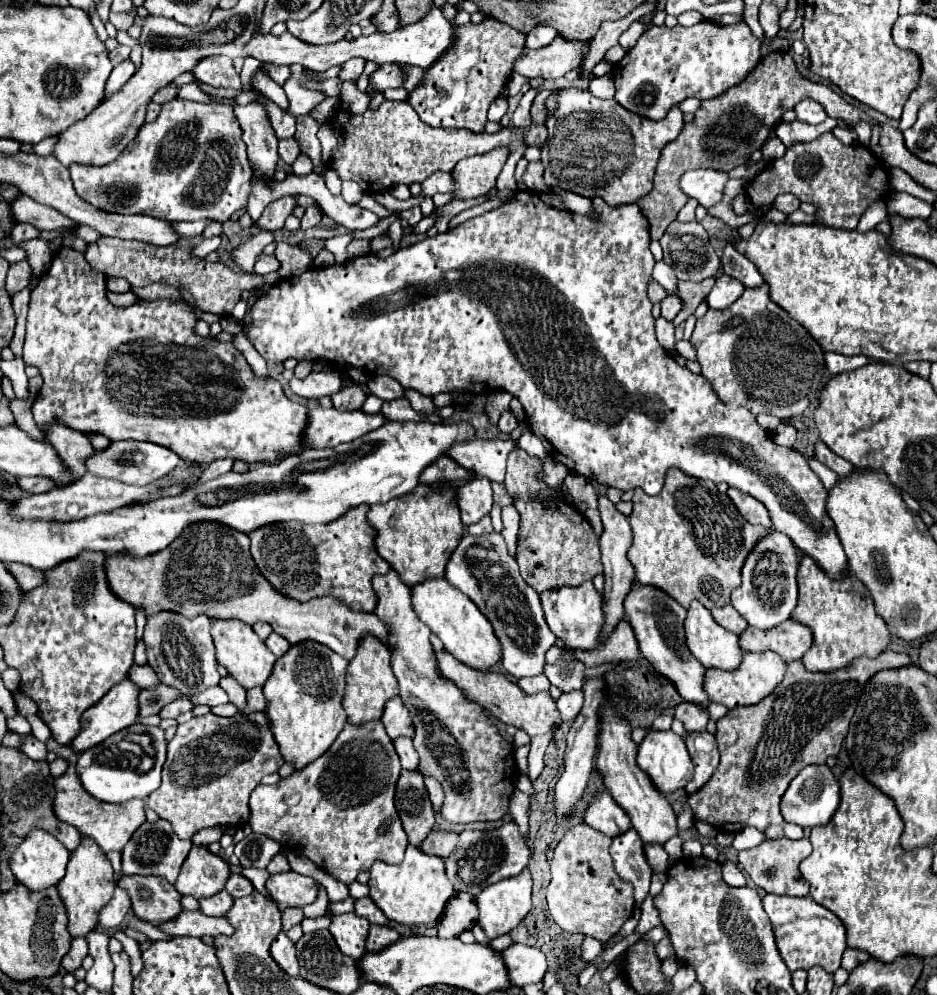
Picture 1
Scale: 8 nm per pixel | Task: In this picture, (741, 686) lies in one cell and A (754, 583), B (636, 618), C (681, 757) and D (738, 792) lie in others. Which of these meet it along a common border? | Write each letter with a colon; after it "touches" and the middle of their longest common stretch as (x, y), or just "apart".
A: apart
B: touches (705, 689)
C: apart
D: touches (767, 696)

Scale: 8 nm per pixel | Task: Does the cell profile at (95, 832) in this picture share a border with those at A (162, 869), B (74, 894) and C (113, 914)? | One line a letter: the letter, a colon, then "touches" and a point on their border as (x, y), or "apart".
A: touches (131, 834)
B: touches (94, 843)
C: apart

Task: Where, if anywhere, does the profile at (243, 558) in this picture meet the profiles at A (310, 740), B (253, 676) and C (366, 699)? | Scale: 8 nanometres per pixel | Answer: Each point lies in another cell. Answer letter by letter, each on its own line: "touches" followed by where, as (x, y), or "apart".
A: touches (323, 645)
B: touches (233, 618)
C: touches (371, 635)

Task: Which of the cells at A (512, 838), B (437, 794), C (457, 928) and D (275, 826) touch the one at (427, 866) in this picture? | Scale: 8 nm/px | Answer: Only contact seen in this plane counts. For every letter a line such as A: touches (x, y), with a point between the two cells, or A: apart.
A: touches (447, 876)
B: apart
C: touches (449, 899)
D: touches (389, 863)

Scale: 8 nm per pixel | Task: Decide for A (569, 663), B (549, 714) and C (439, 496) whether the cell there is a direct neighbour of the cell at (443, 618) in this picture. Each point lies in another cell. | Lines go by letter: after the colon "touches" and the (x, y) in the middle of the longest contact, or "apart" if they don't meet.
A: apart
B: touches (464, 664)
C: touches (427, 579)

